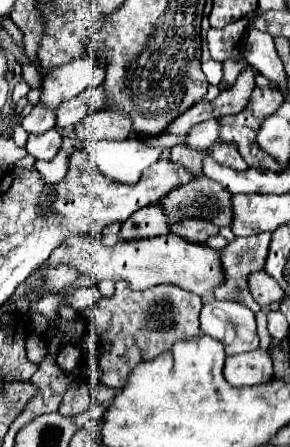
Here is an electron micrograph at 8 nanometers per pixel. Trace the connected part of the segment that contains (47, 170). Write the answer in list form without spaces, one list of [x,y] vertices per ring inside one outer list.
[[[60,148],[58,154],[56,154],[52,160],[48,160],[48,162],[38,160],[34,166],[42,172],[42,176],[44,176],[46,180],[50,180],[50,182],[60,182],[60,180],[66,176],[66,172],[68,172],[68,160],[70,160],[70,154]]]

